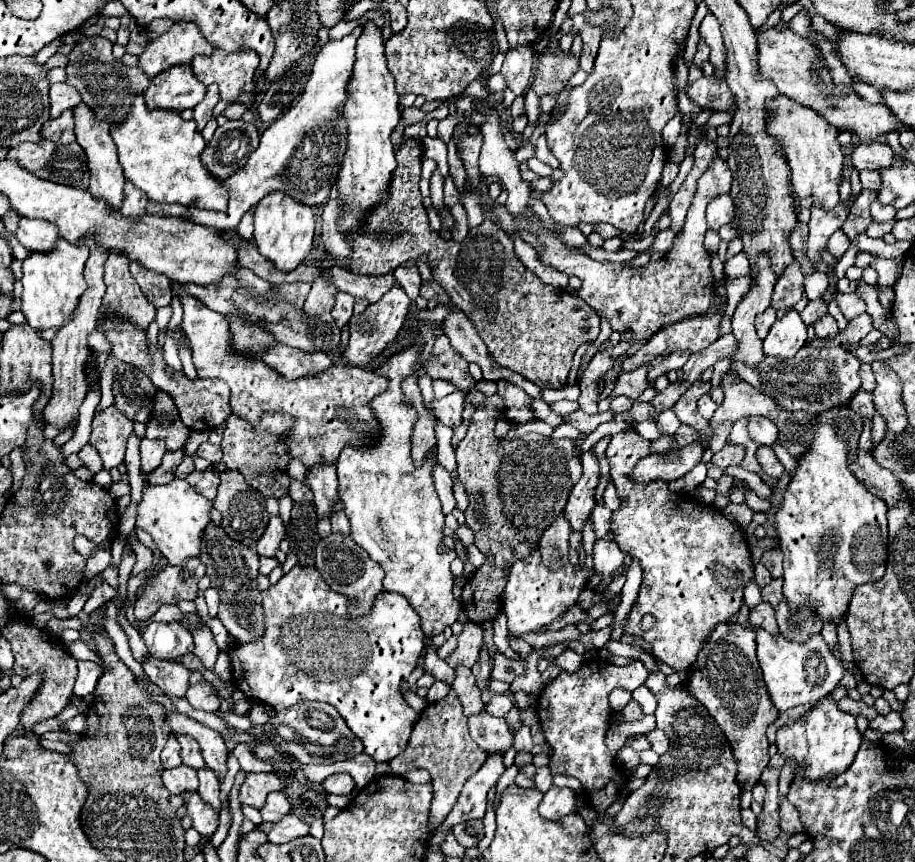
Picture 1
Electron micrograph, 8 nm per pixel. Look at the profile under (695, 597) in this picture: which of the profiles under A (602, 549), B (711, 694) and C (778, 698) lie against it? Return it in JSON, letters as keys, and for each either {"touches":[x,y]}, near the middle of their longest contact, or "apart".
{"A":{"touches":[617,545]},"B":{"touches":[704,641]},"C":"apart"}

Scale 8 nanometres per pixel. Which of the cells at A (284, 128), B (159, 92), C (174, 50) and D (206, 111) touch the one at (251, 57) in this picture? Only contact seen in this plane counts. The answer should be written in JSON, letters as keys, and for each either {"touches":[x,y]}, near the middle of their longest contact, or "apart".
{"A":"apart","B":{"touches":[196,76]},"C":{"touches":[201,54]},"D":{"touches":[217,87]}}

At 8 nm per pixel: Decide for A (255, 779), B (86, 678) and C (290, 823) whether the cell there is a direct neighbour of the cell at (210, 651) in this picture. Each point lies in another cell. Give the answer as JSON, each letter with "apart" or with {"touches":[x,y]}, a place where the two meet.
{"A":"apart","B":"apart","C":"apart"}

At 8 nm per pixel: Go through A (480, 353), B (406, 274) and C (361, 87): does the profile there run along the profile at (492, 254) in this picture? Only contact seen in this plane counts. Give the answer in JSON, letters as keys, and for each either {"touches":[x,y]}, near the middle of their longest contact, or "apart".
{"A":{"touches":[488,351]},"B":{"touches":[403,262]},"C":{"touches":[379,202]}}

